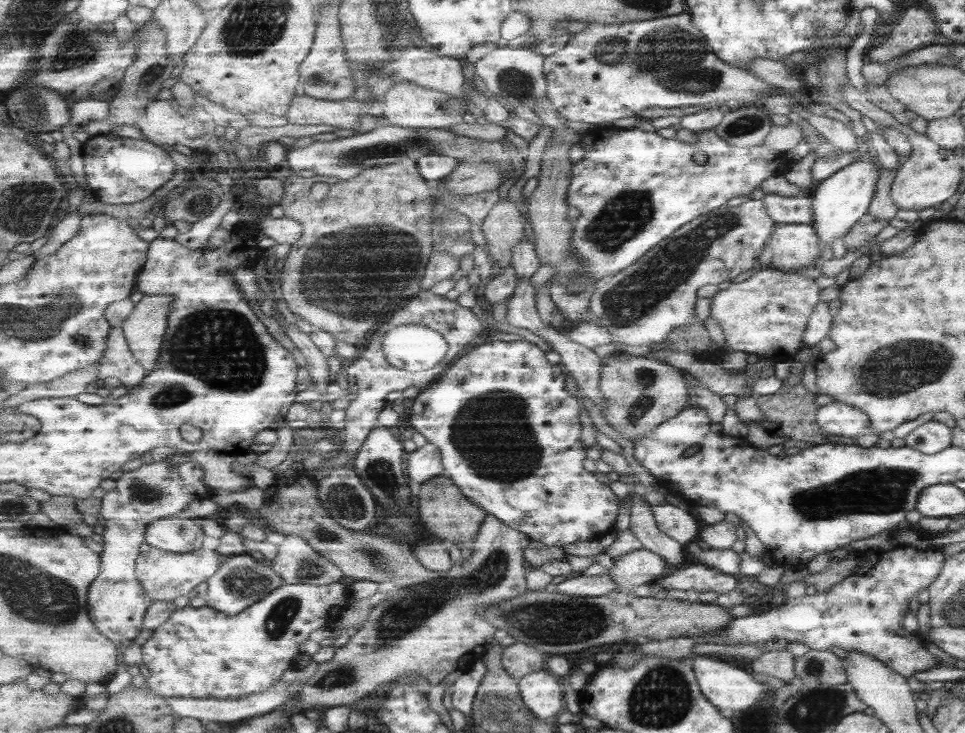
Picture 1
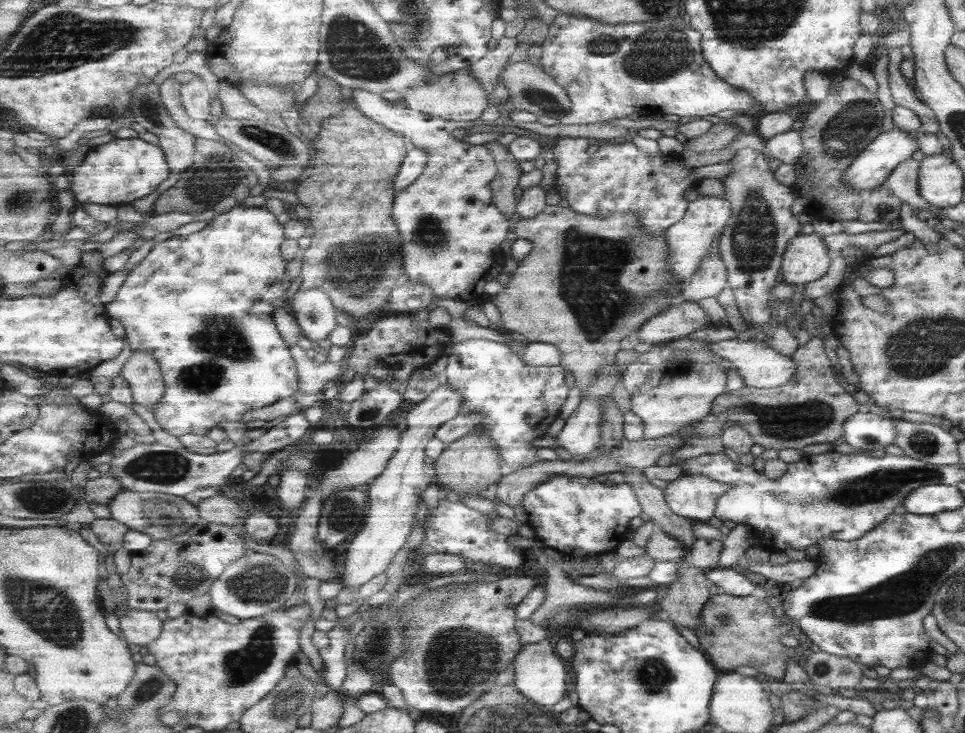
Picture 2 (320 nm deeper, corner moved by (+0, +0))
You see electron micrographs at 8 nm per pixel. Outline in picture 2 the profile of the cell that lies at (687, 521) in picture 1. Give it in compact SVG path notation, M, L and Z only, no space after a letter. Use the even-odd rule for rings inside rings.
M680 476L664 487L665 499L673 512L706 521L716 516L718 500L729 489L725 483L707 476Z

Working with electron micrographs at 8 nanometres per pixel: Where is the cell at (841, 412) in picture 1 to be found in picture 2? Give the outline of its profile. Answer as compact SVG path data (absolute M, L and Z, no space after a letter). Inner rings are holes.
M855 413L845 418L841 427L841 440L853 448L863 448L863 444L877 444L892 448L895 439L891 420L883 420L875 414Z

